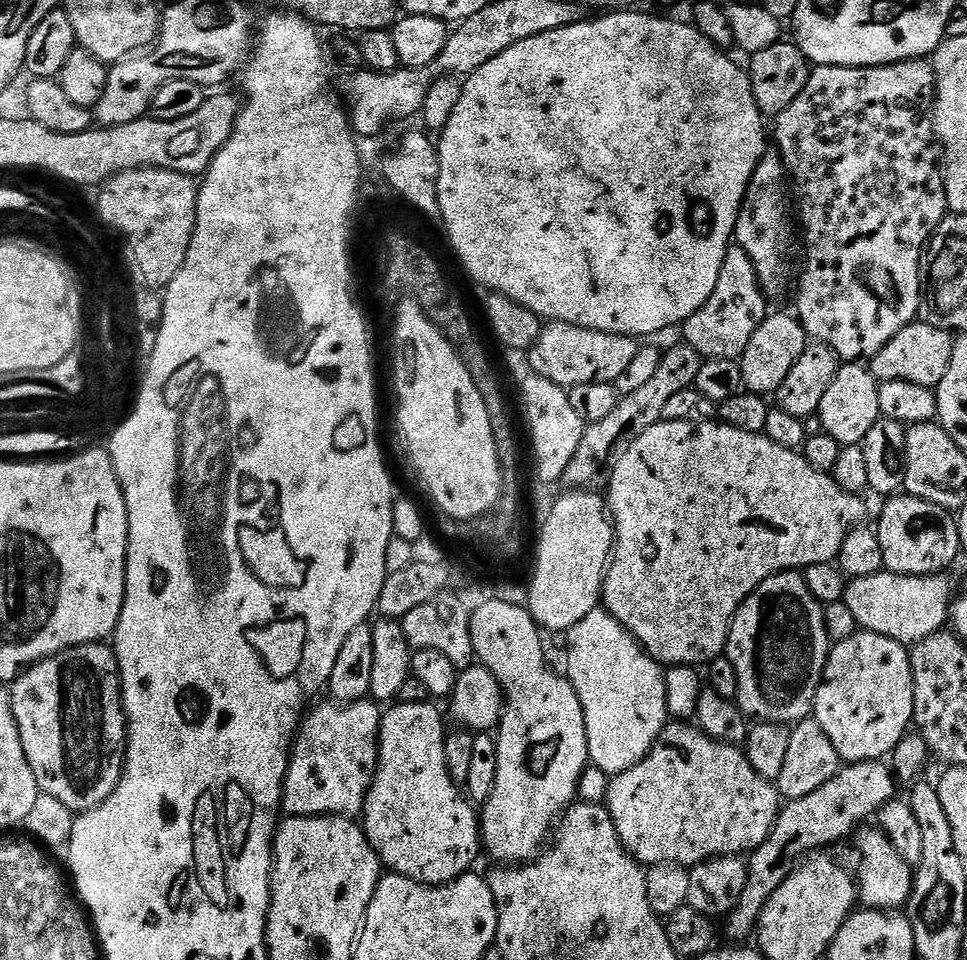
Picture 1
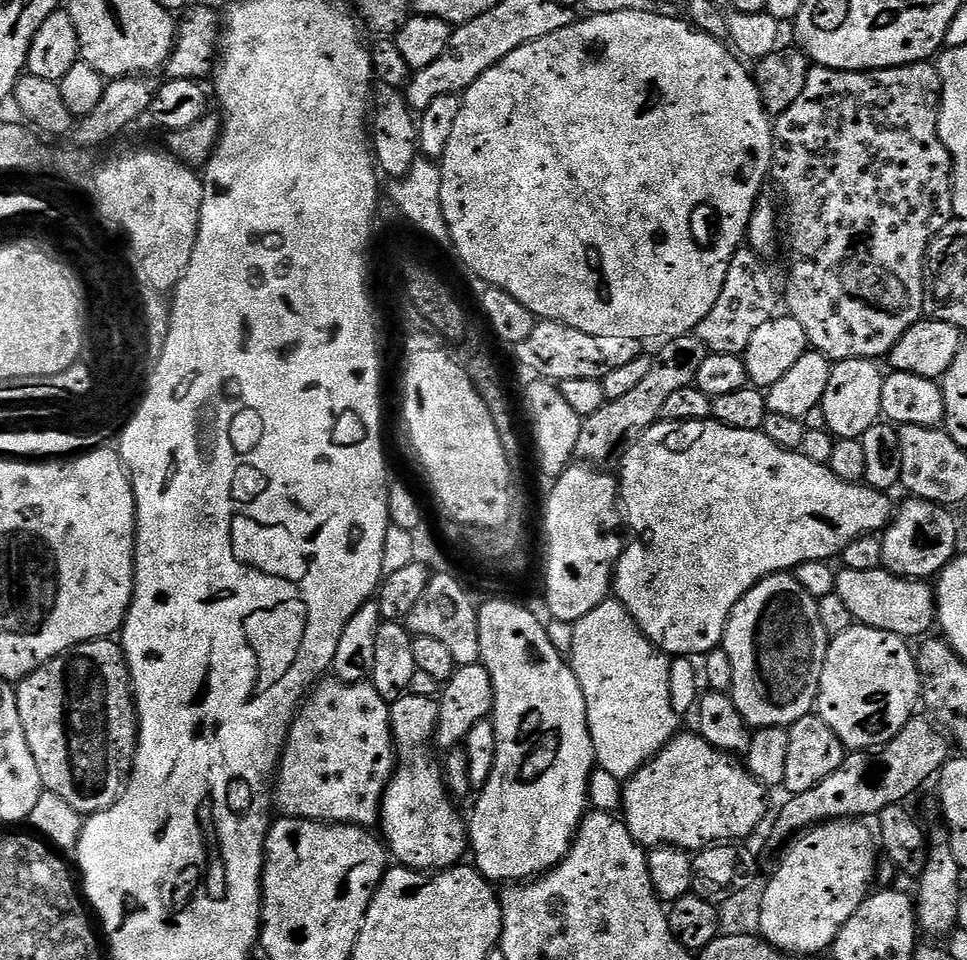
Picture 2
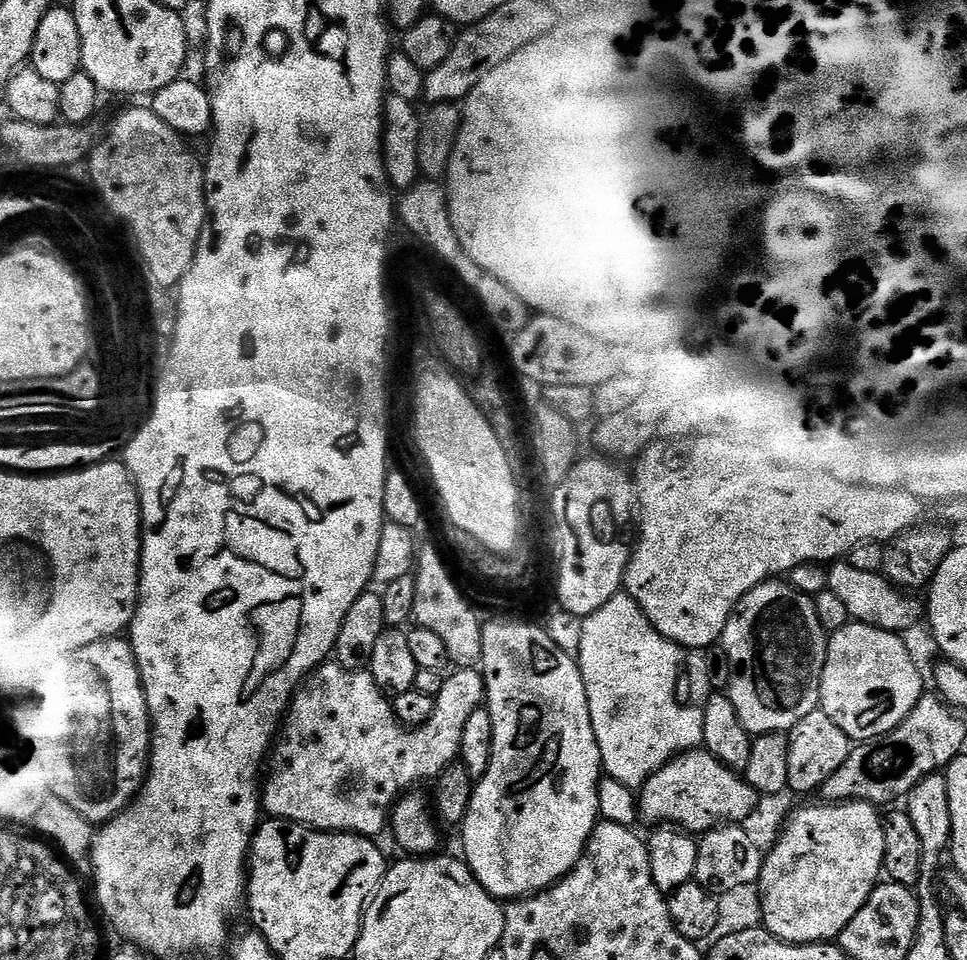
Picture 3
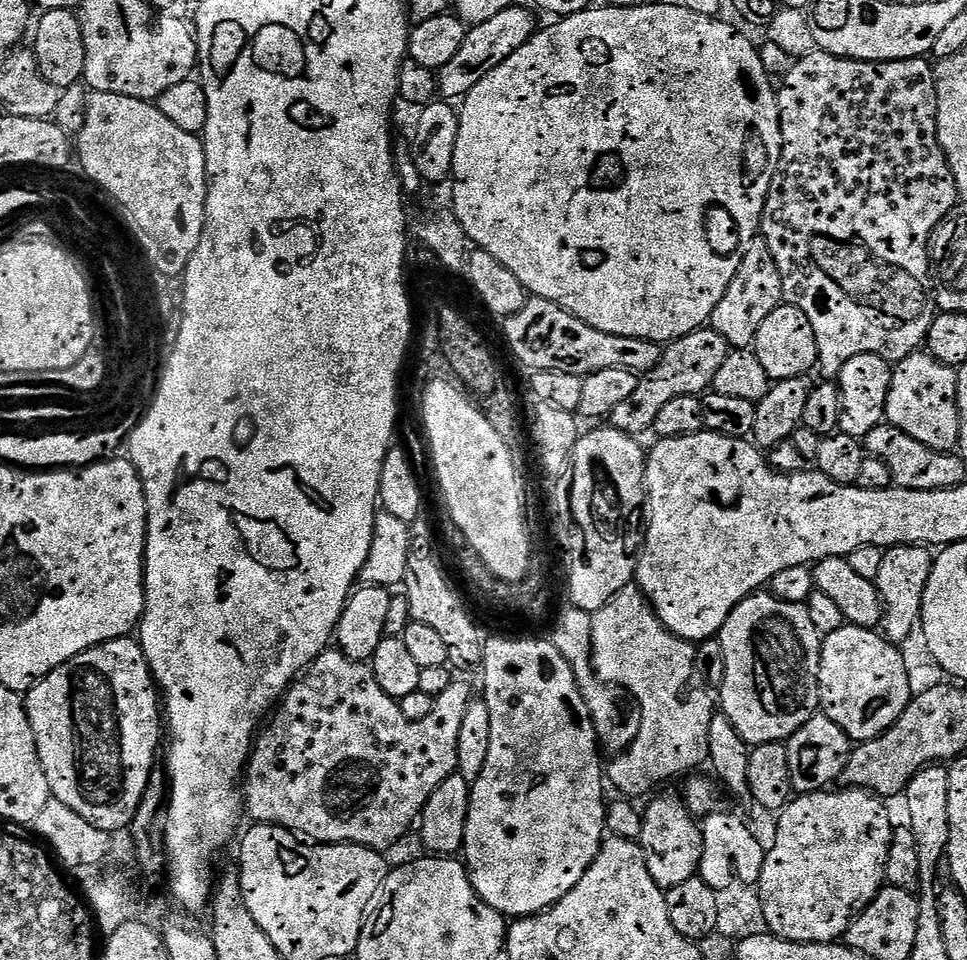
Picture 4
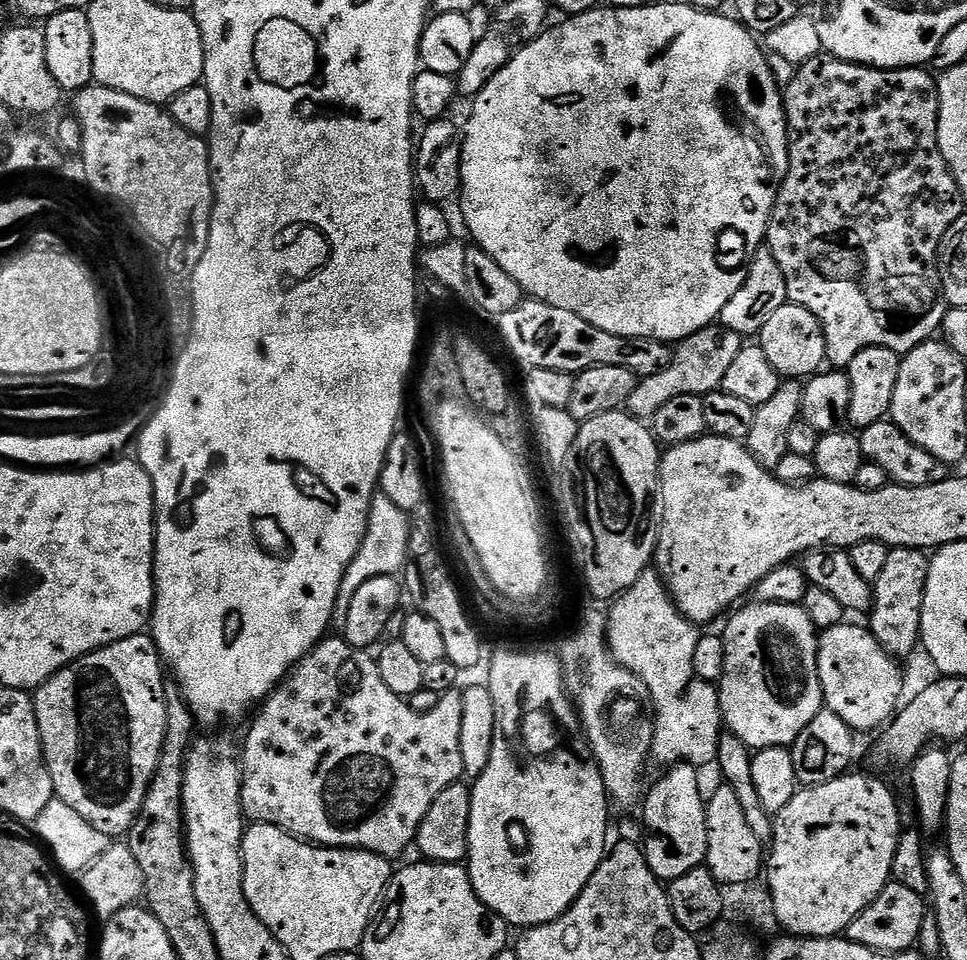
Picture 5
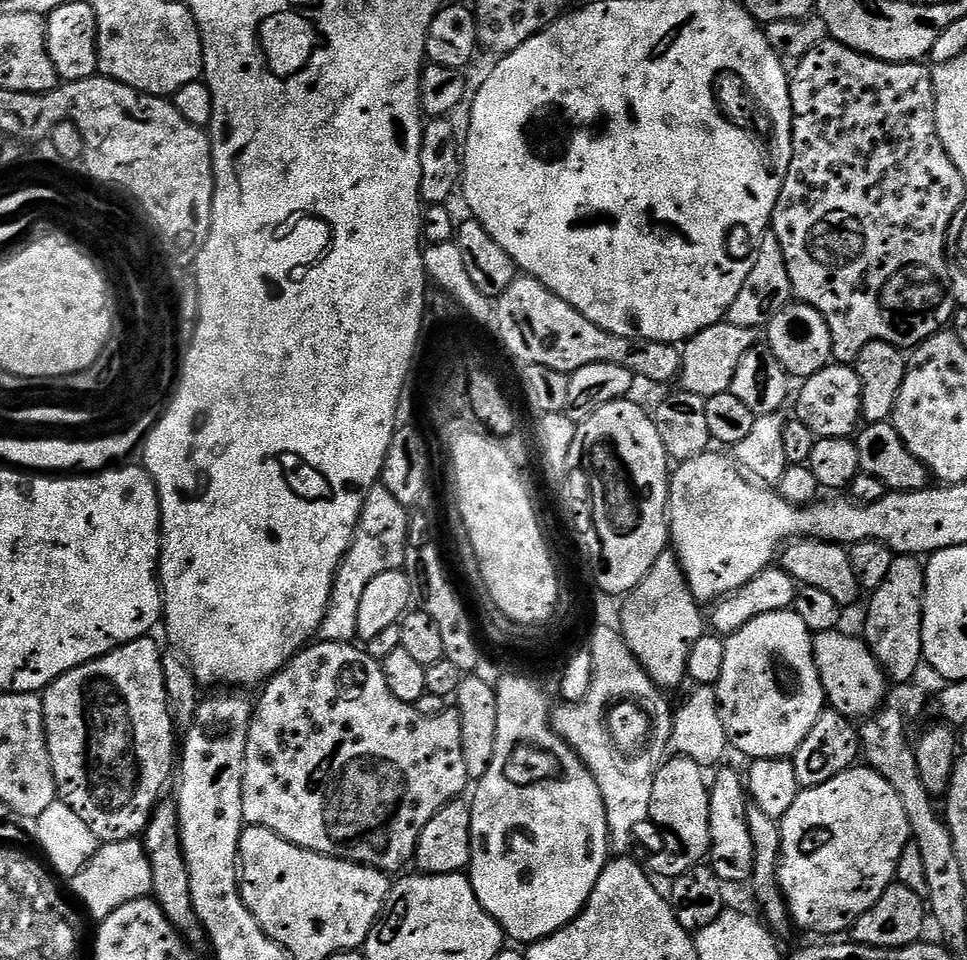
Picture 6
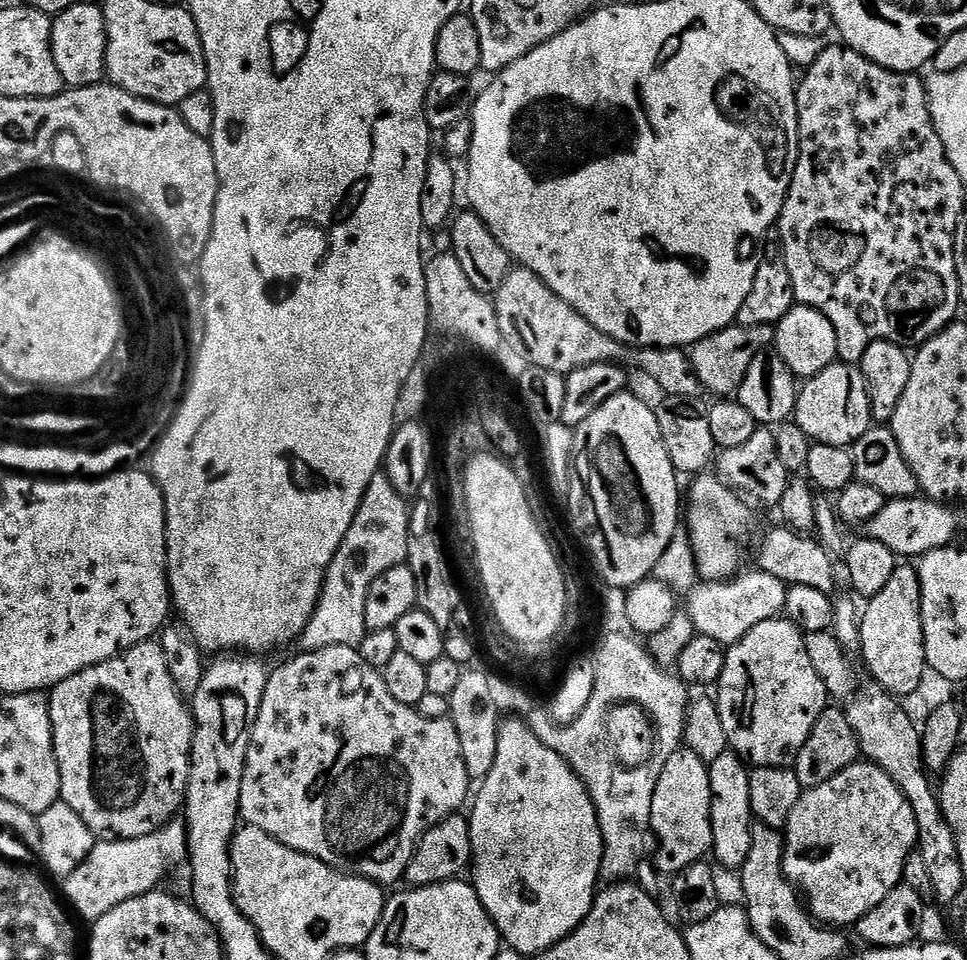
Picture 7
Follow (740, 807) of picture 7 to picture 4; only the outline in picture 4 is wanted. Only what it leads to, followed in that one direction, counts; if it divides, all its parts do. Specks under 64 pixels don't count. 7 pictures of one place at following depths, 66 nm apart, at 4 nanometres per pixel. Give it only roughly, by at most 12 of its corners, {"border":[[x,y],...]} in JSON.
{"border":[[732,812],[703,817],[699,876],[759,885],[765,845]]}

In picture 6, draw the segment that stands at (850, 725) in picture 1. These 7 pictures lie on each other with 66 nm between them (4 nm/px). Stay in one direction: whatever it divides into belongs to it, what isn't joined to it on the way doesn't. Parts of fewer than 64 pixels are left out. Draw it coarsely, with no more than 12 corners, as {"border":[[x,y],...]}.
{"border":[[815,633],[827,703],[864,718],[890,684],[859,635]]}

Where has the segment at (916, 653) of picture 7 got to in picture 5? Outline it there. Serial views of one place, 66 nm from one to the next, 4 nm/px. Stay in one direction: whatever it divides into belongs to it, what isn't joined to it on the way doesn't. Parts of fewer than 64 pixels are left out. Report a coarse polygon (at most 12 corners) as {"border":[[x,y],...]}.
{"border":[[889,555],[870,635],[889,657],[920,644],[927,555]]}

